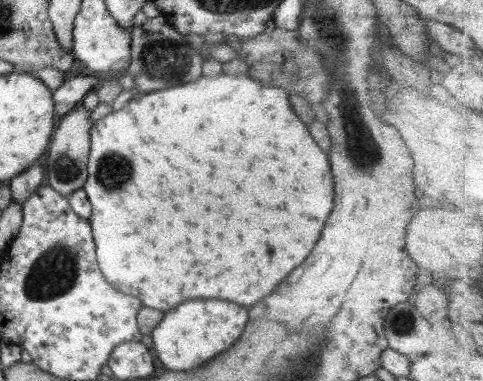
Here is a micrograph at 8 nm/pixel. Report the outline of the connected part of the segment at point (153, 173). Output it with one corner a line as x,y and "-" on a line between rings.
220,72
216,77
208,77
202,74
194,82
156,90
138,99
132,98
122,109
112,110
104,118
94,121
89,132
88,177
81,188
91,205
88,220
96,245
98,265
110,284
121,293
138,297
142,305
160,309
164,313
174,309
180,301
194,297
218,297
251,307
266,297
294,267
298,267
310,255
334,205
332,173
326,153
316,145
306,125
290,109
290,97
285,89
258,79
254,81
250,75
231,76

